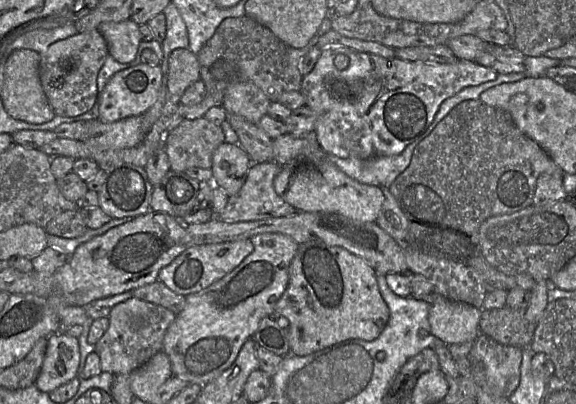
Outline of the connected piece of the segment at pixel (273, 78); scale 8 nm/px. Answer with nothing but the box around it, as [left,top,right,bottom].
[166,16,331,134]

